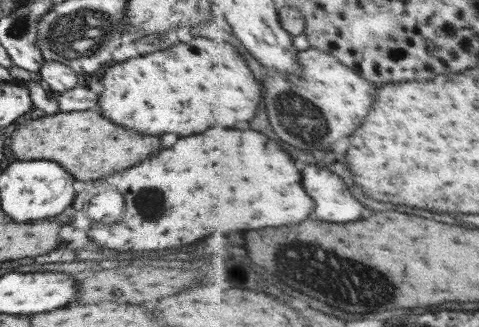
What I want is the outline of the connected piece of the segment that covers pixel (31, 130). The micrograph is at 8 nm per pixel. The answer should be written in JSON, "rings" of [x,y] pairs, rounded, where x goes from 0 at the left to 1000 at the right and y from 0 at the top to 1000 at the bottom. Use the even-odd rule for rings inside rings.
{"rings":[[[190,336],[127,343],[44,373],[19,416],[19,459],[35,489],[106,489],[127,502],[157,550],[215,544],[286,502],[332,459],[332,422],[294,416],[232,379]]]}

